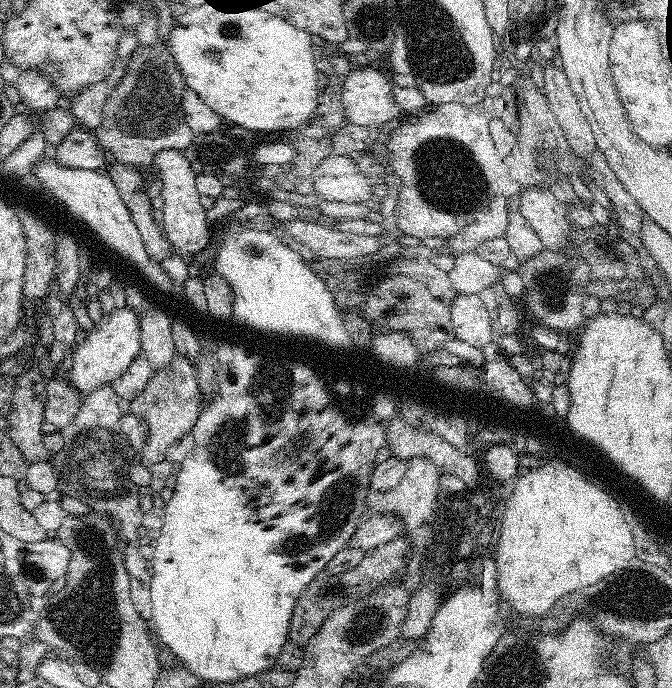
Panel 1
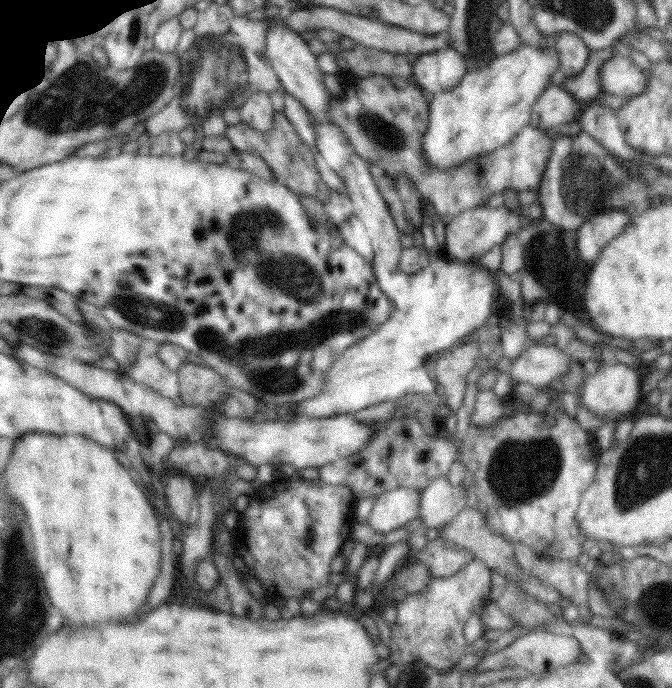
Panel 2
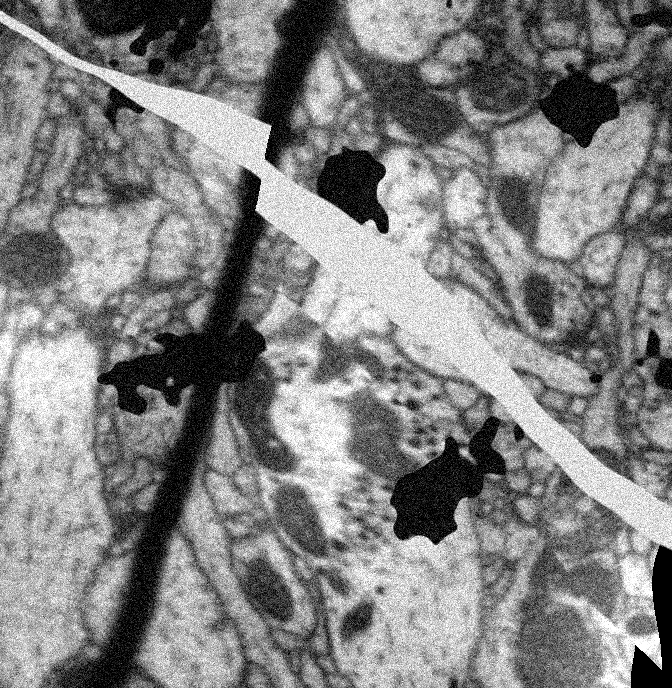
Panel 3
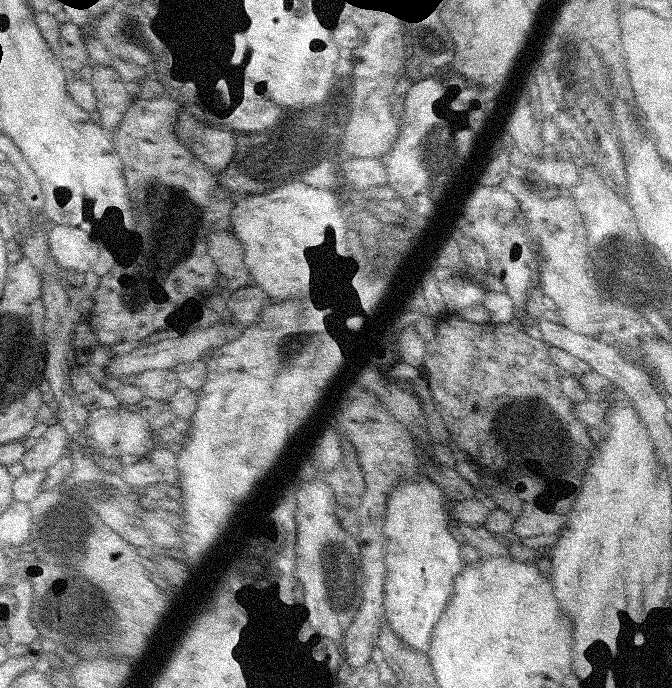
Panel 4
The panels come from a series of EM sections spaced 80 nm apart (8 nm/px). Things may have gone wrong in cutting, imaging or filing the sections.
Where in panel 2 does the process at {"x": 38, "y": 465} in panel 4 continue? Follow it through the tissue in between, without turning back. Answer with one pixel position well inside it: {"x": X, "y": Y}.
{"x": 214, "y": 19}

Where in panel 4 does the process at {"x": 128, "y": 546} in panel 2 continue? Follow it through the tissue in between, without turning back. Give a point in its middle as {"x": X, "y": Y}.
{"x": 508, "y": 634}

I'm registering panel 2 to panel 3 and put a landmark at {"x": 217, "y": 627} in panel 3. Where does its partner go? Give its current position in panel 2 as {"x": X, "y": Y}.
{"x": 21, "y": 372}

